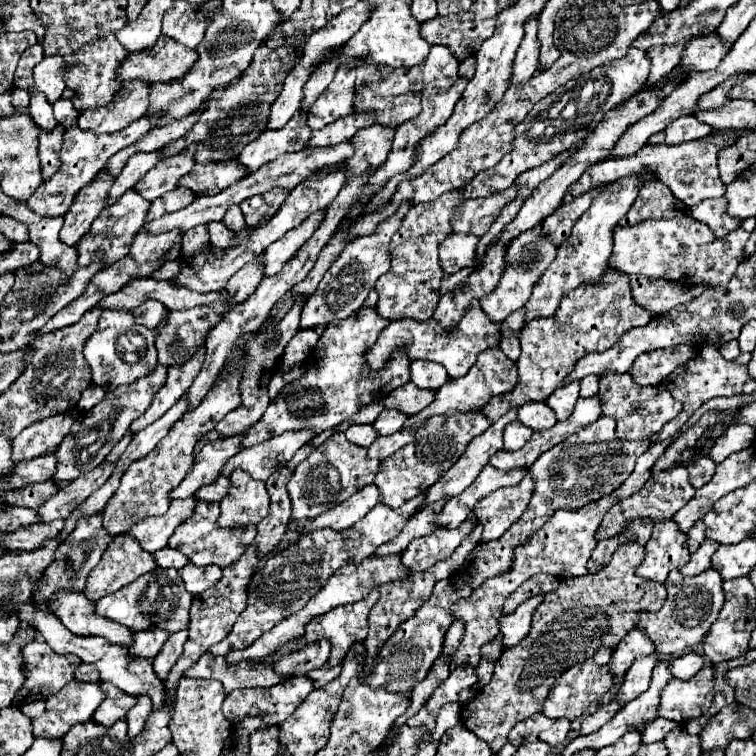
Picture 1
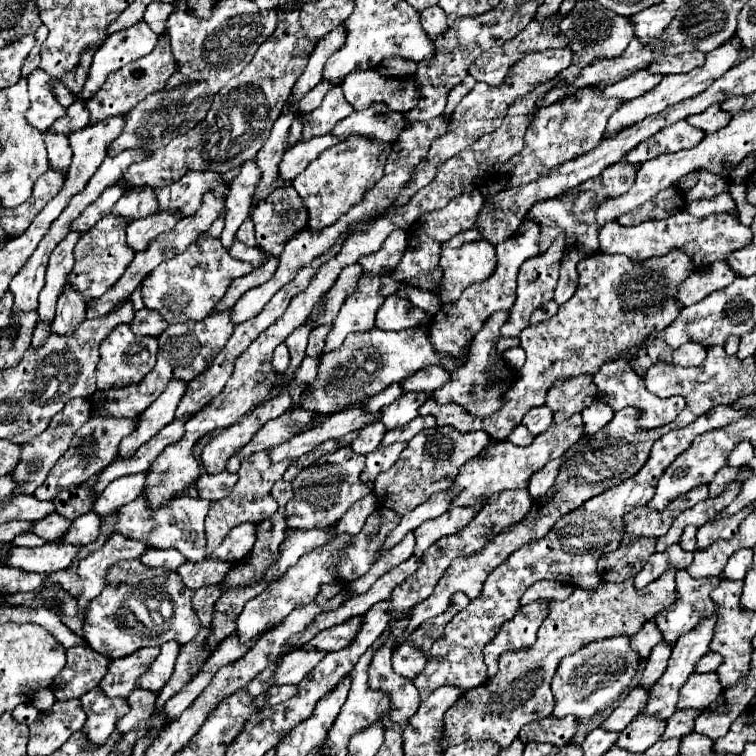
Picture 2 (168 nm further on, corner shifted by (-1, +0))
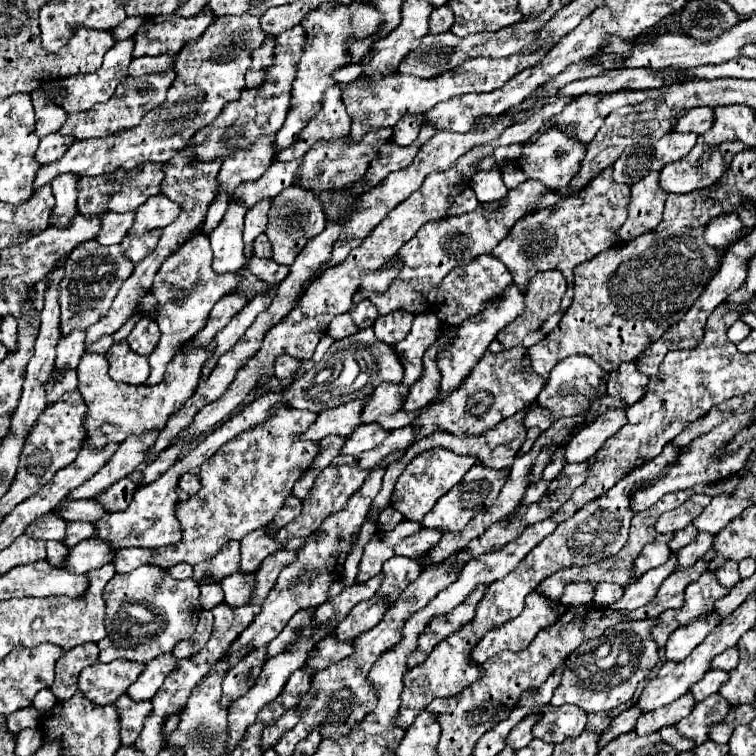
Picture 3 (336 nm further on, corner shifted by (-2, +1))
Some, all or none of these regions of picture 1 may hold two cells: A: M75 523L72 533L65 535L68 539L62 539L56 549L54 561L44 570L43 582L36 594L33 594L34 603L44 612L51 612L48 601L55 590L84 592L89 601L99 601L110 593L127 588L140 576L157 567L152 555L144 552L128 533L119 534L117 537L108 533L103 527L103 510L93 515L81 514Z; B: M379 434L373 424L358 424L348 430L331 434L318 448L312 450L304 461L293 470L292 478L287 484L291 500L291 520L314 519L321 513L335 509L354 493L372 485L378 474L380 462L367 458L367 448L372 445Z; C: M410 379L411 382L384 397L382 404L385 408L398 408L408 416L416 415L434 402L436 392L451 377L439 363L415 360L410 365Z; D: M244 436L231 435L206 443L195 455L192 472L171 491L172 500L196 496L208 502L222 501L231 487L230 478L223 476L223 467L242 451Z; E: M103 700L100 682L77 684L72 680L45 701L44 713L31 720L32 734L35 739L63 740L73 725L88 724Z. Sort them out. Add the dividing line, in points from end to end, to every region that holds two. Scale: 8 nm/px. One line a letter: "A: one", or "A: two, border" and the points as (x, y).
A: two, border (113, 537), (103, 551), (102, 556), (88, 573), (83, 591)
B: two, border (345, 433), (345, 437), (350, 442), (366, 448)
C: two, border (411, 382), (421, 388), (430, 388), (437, 391)
D: two, border (222, 476), (208, 484), (204, 484), (195, 495)
E: one

